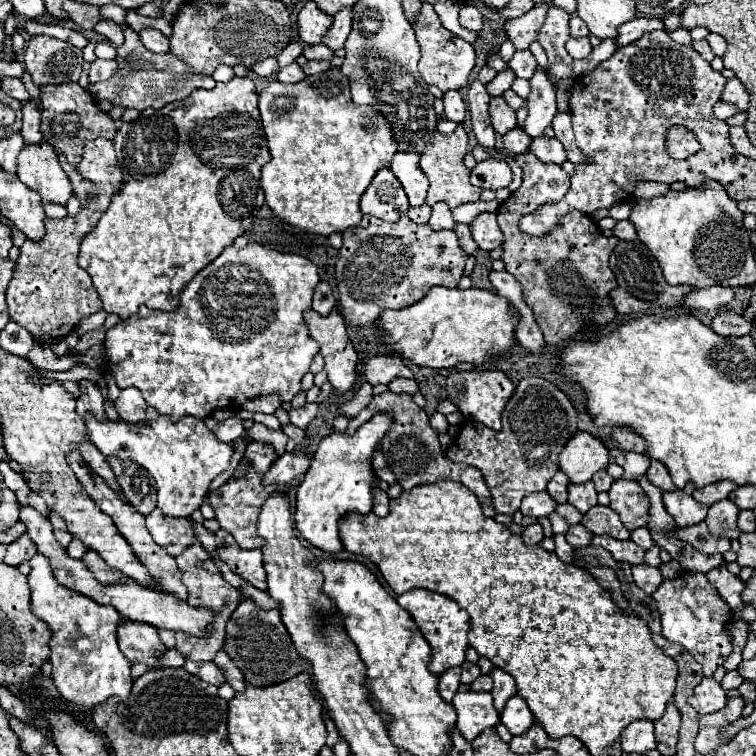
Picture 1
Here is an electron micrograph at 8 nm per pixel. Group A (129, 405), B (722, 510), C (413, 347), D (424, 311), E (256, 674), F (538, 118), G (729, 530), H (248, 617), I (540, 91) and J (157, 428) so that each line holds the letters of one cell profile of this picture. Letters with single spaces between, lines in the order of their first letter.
A
B G
C D
E H
F I
J

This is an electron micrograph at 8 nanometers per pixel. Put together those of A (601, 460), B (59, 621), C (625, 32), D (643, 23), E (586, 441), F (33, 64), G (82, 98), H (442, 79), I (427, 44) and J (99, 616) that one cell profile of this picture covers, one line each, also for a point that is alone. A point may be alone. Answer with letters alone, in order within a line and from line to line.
A E
B J
C D
F
G
H I

